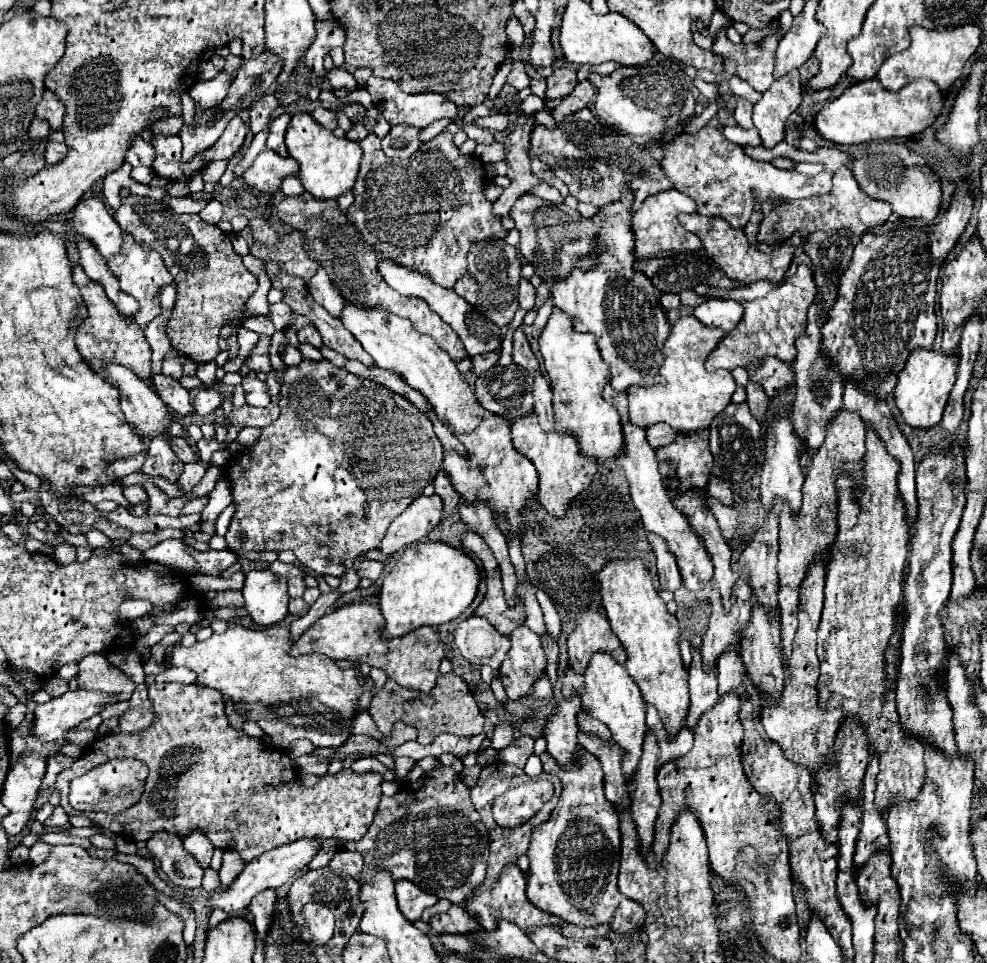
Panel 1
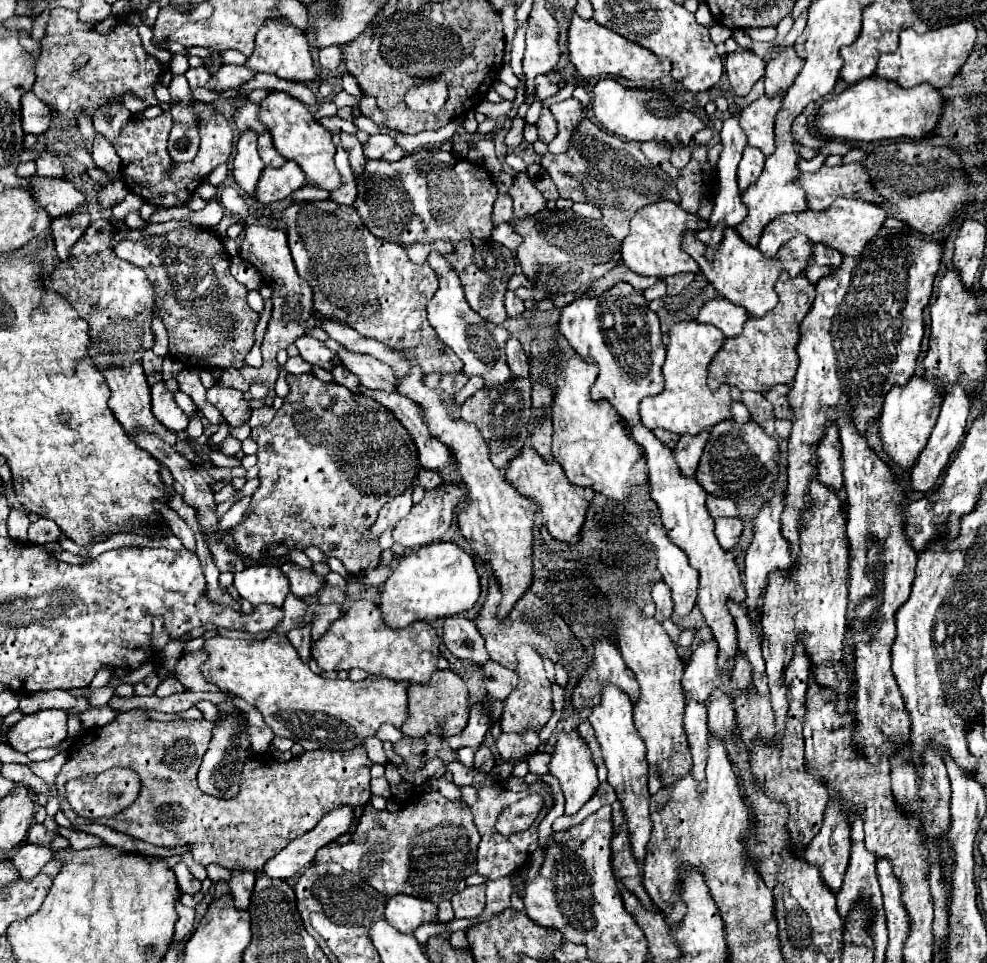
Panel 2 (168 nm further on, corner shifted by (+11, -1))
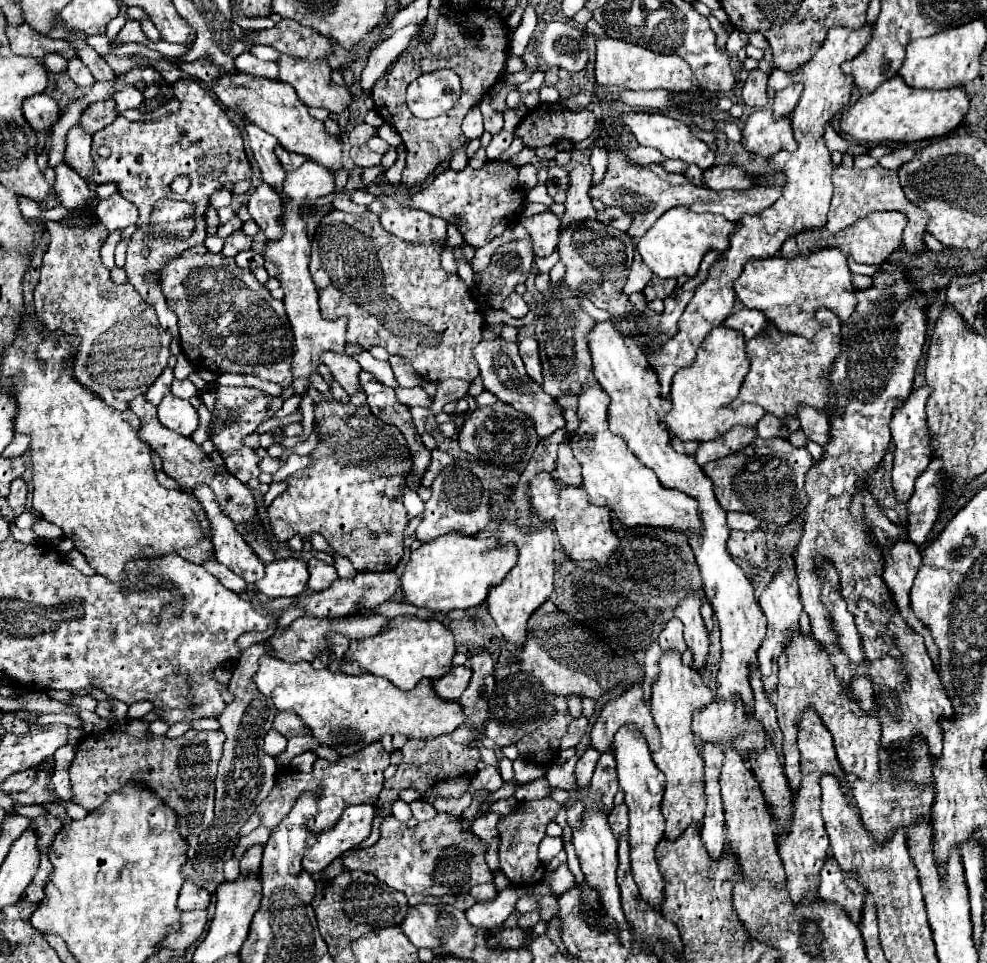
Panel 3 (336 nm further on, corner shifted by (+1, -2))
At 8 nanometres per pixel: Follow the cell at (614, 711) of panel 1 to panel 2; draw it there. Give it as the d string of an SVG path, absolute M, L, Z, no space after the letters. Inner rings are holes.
M602 682L600 704L590 708L588 722L592 724L592 728L596 732L596 740L600 742L600 748L602 748L602 758L608 768L608 784L616 790L616 796L622 802L622 812L628 822L634 856L638 860L642 860L642 856L646 852L646 844L650 840L650 830L652 830L652 820L650 820L650 812L648 812L648 804L650 804L648 762L646 762L644 740L640 738L640 734L634 726L634 720L632 720L630 698L620 688L616 688L616 684Z

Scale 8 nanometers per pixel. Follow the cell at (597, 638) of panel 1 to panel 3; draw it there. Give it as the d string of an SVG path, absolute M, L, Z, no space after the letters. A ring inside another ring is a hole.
M634 685L630 687L622 697L610 701L602 711L598 721L592 727L592 747L600 753L614 751L614 735L622 725L632 723L642 737L646 739L650 751L658 751L658 729L654 725L650 707L644 703L642 697L642 687Z

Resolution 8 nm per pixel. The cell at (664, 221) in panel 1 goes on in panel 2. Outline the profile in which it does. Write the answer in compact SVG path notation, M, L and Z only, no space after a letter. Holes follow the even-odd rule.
M662 200L662 202L654 202L648 204L644 208L640 208L634 218L630 220L630 234L624 238L620 254L622 254L622 262L632 268L634 272L646 274L646 276L672 276L678 272L698 272L698 264L694 262L694 258L682 250L680 240L682 234L686 230L702 230L706 228L708 222L704 222L700 216L690 214L686 210L682 210L676 202L670 200Z

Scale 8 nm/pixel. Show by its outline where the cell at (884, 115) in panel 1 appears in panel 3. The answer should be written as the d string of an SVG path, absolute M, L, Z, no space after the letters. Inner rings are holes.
M900 75L884 81L876 91L862 95L850 109L842 113L840 127L844 135L866 141L866 143L916 143L926 139L942 137L954 131L966 117L970 109L970 95L964 91L962 85L942 91L926 91L926 89L912 89L904 83Z

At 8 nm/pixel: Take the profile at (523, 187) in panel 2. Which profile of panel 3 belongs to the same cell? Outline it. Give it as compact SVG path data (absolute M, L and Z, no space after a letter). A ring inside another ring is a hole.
M546 211L534 217L528 217L524 227L528 229L532 241L534 241L534 255L536 257L548 257L556 245L558 245L558 235L560 235L560 219Z

